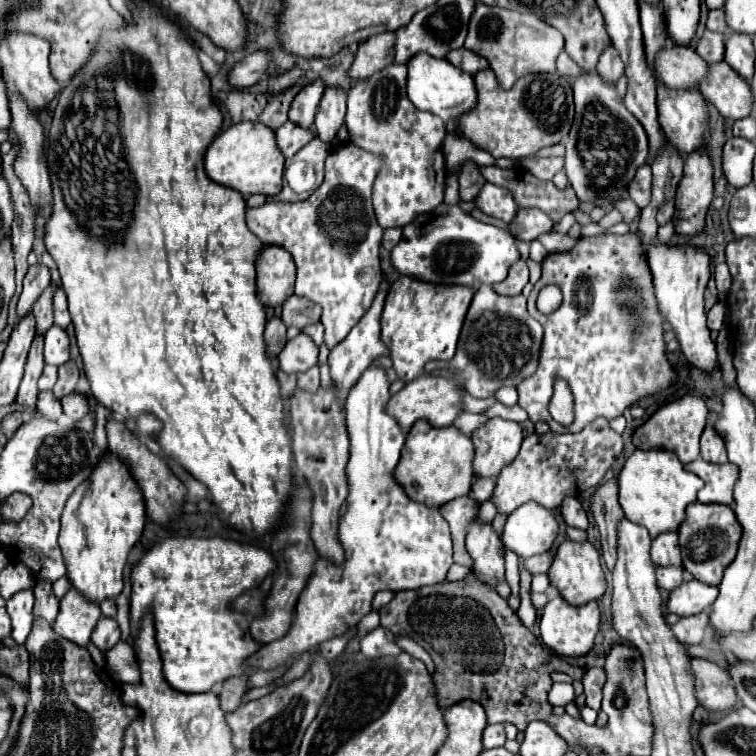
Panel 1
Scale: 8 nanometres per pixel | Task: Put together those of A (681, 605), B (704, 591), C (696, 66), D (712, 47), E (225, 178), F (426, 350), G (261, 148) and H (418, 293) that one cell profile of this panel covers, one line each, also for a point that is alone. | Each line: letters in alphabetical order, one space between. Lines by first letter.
A B
C
D
E G
F H

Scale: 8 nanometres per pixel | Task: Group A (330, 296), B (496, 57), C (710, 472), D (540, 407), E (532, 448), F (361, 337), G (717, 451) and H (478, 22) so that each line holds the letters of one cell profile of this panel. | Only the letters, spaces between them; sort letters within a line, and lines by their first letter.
A
B H
C
D
E
F
G

